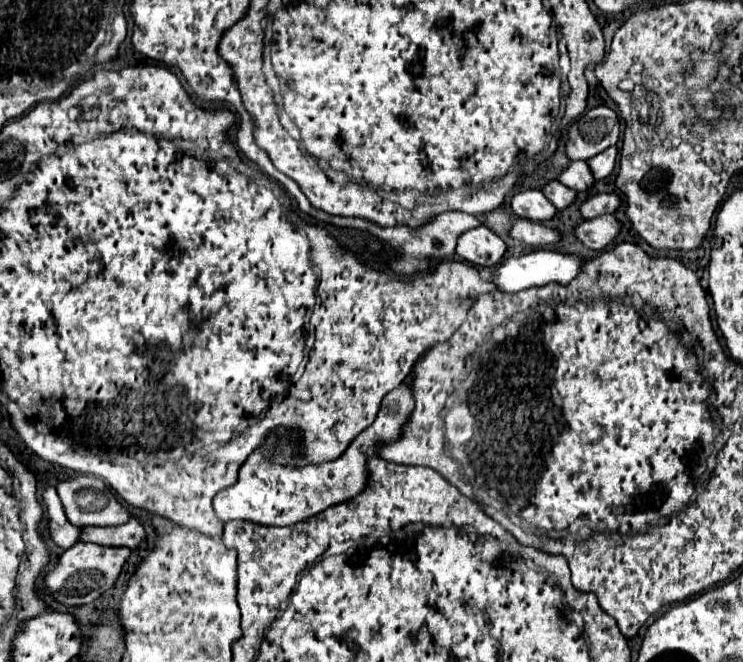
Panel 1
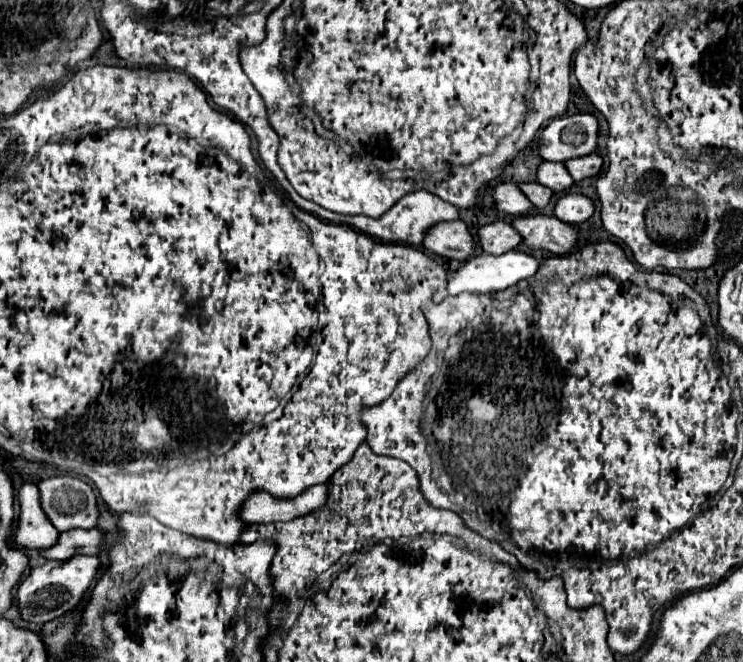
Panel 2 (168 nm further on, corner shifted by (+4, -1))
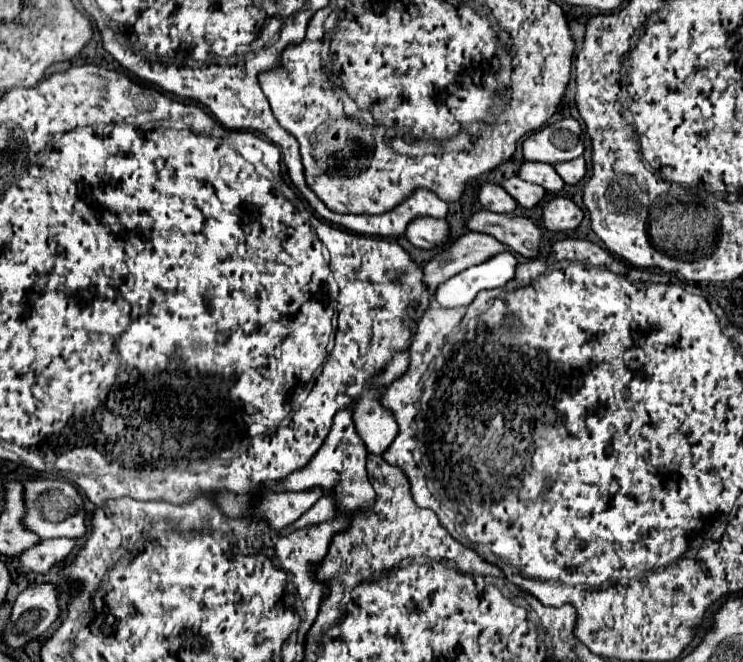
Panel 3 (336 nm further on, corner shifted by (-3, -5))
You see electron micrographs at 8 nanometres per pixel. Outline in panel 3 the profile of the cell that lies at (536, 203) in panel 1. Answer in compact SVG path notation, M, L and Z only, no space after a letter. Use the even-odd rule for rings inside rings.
M482 183L478 189L478 201L484 209L494 213L512 213L516 209L516 201L494 183Z

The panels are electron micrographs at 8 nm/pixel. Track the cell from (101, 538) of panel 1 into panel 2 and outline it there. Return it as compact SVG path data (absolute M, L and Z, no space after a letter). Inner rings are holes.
M71 529L61 533L59 541L43 551L47 559L71 559L73 555L99 555L105 539L105 531L101 529Z

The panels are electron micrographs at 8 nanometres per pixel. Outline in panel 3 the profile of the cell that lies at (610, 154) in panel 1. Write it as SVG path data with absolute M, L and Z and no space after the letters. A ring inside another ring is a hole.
M584 157L572 159L572 161L564 161L564 163L556 163L554 169L556 169L556 173L562 177L562 181L566 185L576 185L586 175Z

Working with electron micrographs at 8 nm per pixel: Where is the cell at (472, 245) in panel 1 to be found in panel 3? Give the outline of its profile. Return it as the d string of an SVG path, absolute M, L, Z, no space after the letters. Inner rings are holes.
M416 217L406 227L406 239L420 249L436 249L448 243L448 223L434 217Z

